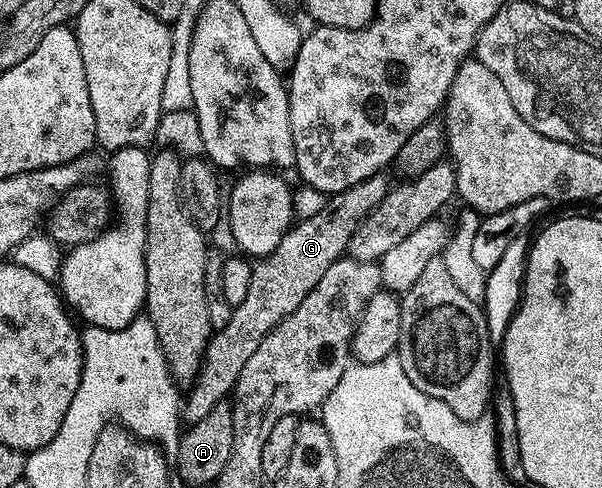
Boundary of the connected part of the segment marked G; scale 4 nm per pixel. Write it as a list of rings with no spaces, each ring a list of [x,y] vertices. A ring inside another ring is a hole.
[[[377,172],[372,174],[372,178],[348,190],[333,193],[322,210],[312,217],[299,219],[280,240],[280,246],[254,264],[248,295],[240,306],[232,309],[228,326],[217,329],[211,335],[202,355],[198,378],[189,385],[190,393],[187,396],[185,393],[181,401],[180,416],[187,425],[200,422],[200,418],[206,417],[212,406],[223,403],[233,393],[240,370],[244,370],[256,346],[260,346],[266,335],[281,320],[288,318],[288,314],[292,314],[292,310],[296,310],[304,298],[308,298],[316,282],[324,278],[324,270],[347,255],[350,239],[352,234],[356,234],[360,222],[364,222],[366,215],[380,206],[390,191],[392,181],[388,177],[386,172]]]

